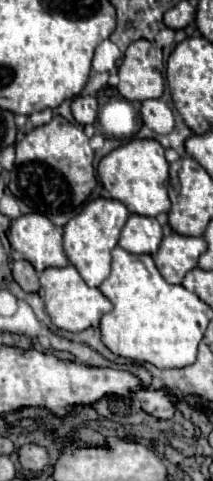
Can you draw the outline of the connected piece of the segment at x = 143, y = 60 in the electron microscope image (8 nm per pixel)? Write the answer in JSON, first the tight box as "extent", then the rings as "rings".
{"extent":[118,40,164,100],"rings":[[[136,40],[124,52],[124,60],[118,68],[118,92],[126,100],[160,98],[164,92],[164,60],[160,49],[148,40]]]}

